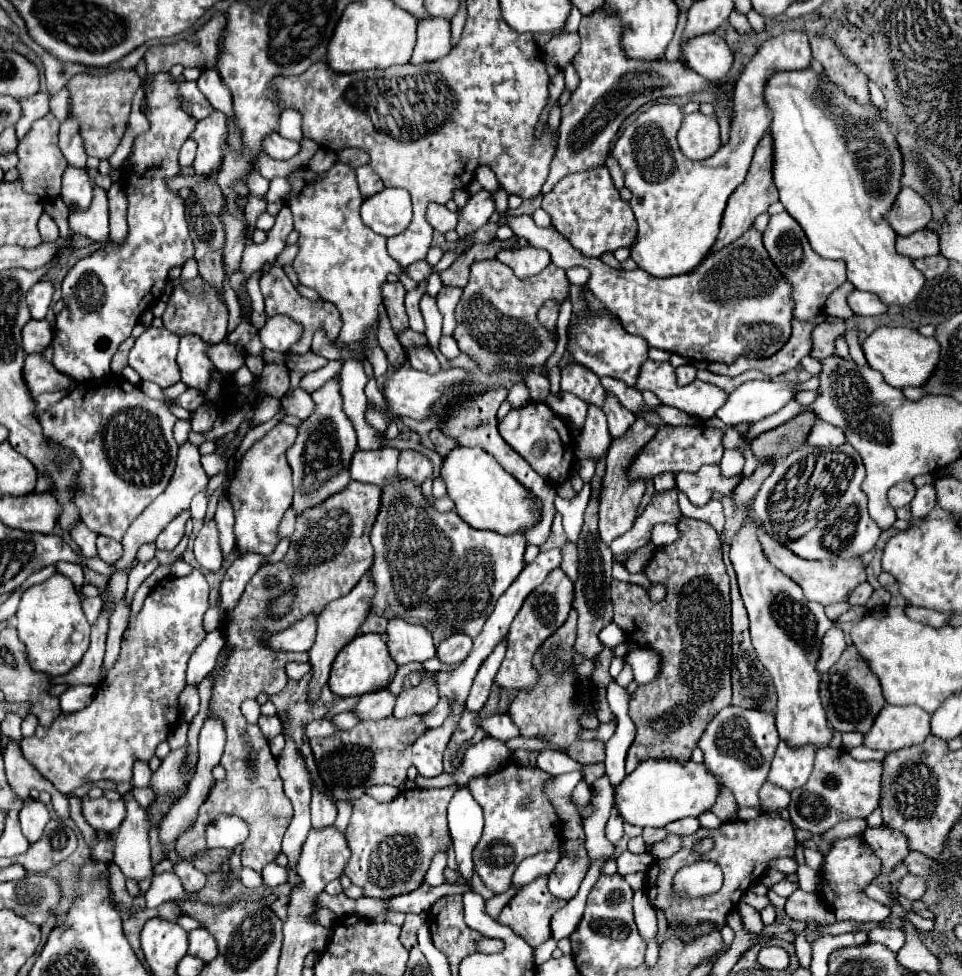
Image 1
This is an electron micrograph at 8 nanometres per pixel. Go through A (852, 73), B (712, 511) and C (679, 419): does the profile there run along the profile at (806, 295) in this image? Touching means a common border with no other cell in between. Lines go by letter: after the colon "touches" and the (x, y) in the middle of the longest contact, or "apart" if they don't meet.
A: apart
B: apart
C: apart

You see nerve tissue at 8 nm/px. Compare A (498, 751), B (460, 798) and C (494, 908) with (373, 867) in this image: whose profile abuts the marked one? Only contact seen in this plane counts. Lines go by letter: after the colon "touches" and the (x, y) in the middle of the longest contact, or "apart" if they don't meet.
A: touches (438, 788)
B: touches (447, 816)
C: apart

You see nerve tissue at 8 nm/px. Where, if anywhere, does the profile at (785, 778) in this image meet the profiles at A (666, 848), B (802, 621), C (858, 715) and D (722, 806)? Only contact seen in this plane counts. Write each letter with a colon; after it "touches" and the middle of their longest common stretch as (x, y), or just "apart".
A: apart
B: touches (797, 745)
C: apart
D: apart

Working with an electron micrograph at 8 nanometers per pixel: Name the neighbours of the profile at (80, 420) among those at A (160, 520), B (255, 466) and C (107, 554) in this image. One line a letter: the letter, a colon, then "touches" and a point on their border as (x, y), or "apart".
A: touches (156, 497)
B: apart
C: touches (109, 537)

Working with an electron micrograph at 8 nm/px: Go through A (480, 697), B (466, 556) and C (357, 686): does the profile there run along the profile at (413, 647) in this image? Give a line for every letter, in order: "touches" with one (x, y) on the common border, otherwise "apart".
A: apart
B: touches (416, 624)
C: touches (388, 652)

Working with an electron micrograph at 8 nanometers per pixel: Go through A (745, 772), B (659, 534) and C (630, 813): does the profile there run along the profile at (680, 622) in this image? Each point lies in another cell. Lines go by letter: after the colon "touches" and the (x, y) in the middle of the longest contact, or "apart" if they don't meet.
A: touches (710, 721)
B: touches (671, 542)
C: touches (659, 759)

